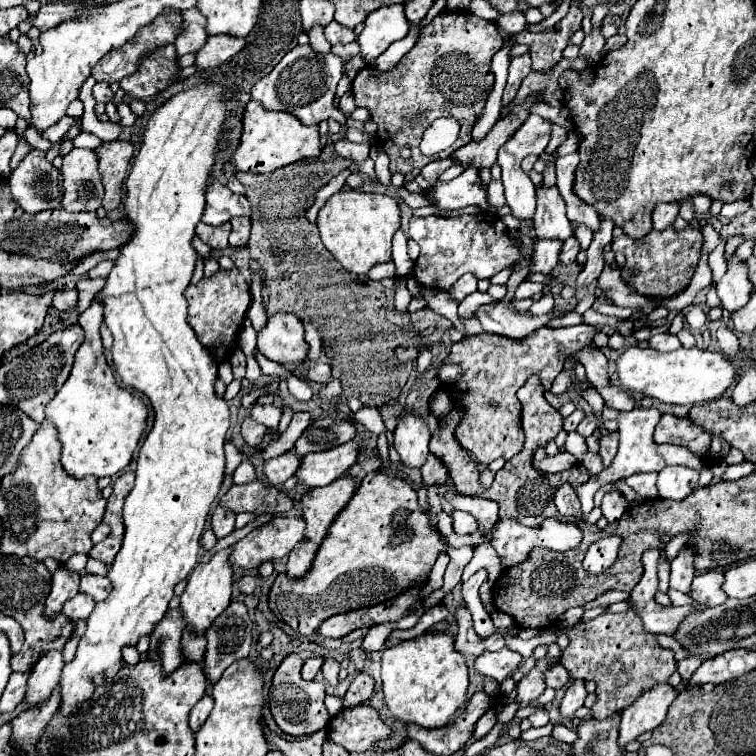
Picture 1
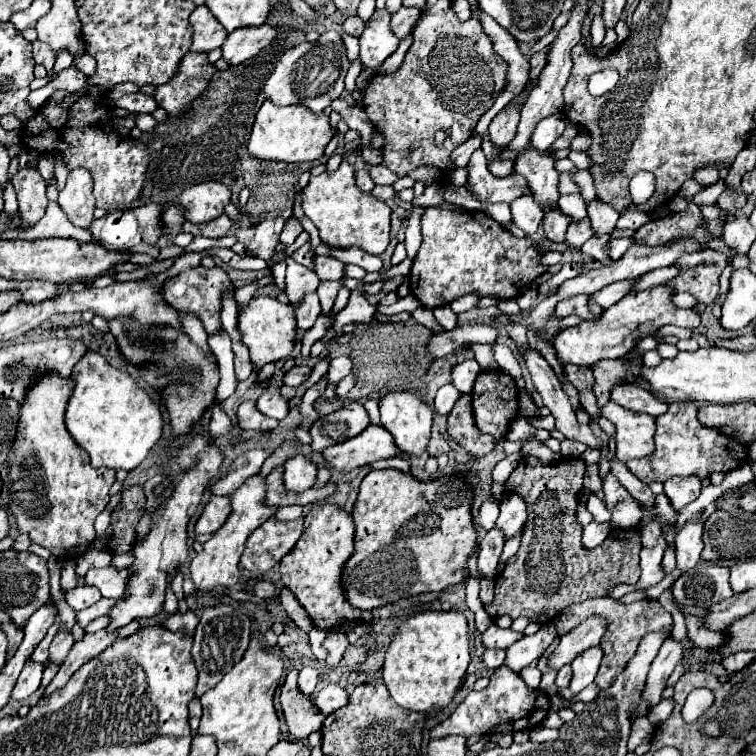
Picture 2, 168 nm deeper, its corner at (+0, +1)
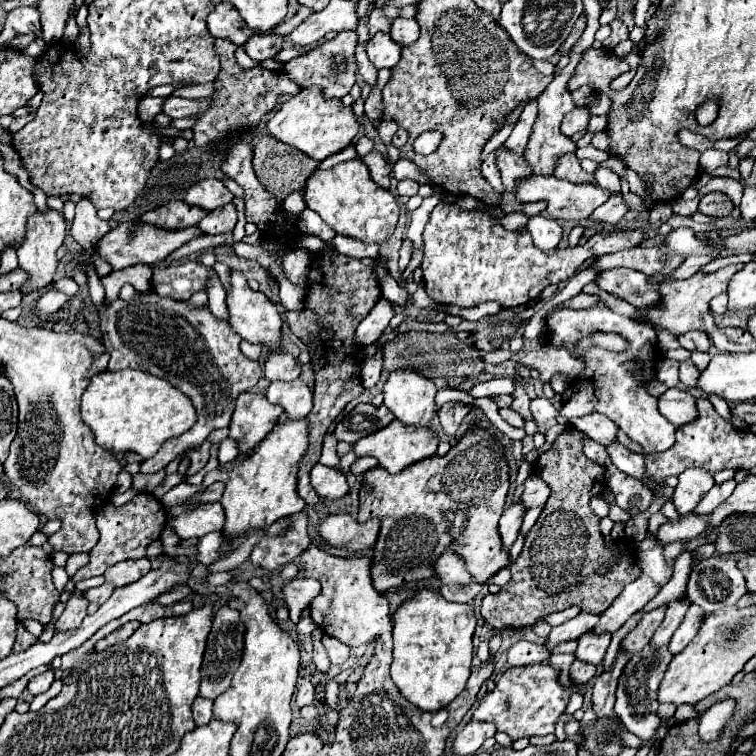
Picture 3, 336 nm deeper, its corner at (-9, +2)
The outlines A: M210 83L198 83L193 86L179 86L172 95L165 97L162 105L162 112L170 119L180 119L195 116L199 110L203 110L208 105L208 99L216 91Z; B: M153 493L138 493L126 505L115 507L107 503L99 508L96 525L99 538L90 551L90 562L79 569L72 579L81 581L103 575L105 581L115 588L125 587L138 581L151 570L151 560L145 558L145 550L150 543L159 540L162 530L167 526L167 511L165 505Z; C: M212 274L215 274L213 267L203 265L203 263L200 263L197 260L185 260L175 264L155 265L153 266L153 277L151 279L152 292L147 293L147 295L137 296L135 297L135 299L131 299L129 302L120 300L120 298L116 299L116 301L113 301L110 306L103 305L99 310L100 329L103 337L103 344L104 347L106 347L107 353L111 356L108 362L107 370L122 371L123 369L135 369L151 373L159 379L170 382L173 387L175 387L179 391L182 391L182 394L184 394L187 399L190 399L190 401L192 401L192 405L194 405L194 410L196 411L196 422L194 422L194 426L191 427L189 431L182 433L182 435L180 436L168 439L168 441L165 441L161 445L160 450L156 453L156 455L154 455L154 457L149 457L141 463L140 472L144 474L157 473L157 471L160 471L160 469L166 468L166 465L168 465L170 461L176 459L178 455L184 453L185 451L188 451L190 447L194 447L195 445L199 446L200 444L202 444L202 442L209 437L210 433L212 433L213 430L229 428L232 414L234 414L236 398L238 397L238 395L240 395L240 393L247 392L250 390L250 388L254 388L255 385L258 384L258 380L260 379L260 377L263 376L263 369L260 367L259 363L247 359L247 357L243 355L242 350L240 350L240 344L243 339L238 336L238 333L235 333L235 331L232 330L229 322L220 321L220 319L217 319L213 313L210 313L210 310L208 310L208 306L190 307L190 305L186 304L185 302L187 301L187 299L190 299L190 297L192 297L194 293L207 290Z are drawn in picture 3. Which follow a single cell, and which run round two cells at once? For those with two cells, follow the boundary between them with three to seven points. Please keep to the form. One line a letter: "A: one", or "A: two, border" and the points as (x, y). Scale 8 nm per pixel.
A: two, border (172, 96), (185, 98), (205, 97), (207, 99)
B: two, border (144, 558), (120, 560), (112, 564), (103, 574)
C: two, border (151, 292), (168, 297), (184, 301)

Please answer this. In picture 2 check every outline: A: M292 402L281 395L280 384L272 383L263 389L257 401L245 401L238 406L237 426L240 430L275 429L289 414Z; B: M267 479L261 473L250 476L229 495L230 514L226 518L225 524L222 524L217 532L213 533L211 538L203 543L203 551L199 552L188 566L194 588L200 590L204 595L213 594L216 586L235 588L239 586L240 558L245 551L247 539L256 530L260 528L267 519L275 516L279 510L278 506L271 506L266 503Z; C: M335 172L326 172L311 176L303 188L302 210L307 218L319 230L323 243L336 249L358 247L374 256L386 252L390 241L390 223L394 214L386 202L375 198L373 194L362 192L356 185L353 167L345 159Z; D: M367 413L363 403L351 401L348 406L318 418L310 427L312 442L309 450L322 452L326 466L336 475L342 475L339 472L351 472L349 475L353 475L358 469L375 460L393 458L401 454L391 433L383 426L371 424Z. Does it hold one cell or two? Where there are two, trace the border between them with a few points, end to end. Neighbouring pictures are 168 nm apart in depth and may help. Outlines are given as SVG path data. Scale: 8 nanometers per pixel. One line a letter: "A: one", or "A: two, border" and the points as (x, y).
A: two, border (256, 401), (256, 407), (263, 414), (273, 417), (278, 421)
B: one
C: one
D: two, border (371, 424), (352, 437), (329, 445), (321, 451)

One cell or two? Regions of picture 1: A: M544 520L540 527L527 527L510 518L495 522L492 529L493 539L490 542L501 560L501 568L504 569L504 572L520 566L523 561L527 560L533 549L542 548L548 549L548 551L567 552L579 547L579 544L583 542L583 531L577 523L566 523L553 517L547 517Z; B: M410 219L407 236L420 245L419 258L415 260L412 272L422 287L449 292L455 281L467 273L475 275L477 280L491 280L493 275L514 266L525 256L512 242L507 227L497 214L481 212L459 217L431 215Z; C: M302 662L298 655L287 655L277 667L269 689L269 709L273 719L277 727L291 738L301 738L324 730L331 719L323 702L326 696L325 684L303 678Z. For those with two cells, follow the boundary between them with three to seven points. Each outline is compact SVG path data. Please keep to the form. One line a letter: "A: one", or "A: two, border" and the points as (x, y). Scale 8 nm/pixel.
A: one
B: one
C: one

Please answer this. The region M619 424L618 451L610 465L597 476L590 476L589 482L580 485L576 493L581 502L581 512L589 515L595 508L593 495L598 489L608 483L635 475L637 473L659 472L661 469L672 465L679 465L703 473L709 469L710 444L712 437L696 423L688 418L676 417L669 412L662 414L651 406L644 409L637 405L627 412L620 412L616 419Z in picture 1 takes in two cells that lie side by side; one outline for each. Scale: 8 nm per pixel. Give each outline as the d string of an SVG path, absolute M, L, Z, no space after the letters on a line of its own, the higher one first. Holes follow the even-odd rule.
M637 405L633 409L630 409L630 411L620 412L620 415L616 419L619 424L618 432L620 437L618 439L618 451L615 458L612 459L610 465L608 465L604 471L601 471L599 475L590 476L588 483L580 485L580 487L576 489L583 514L589 515L589 513L595 509L593 506L593 495L598 489L608 483L614 484L616 481L624 479L624 477L626 478L637 473L659 472L661 469L672 465L687 467L698 473L703 473L703 471L707 471L707 469L710 468L709 461L694 454L688 447L671 443L659 444L655 442L654 431L661 420L661 415L662 413L654 406L644 409Z
M669 412L661 415L661 420L654 431L655 442L676 444L688 447L694 454L710 461L712 437L688 418L676 417Z

